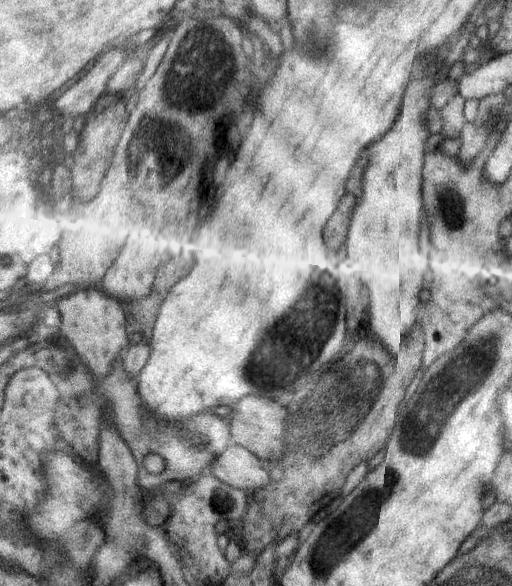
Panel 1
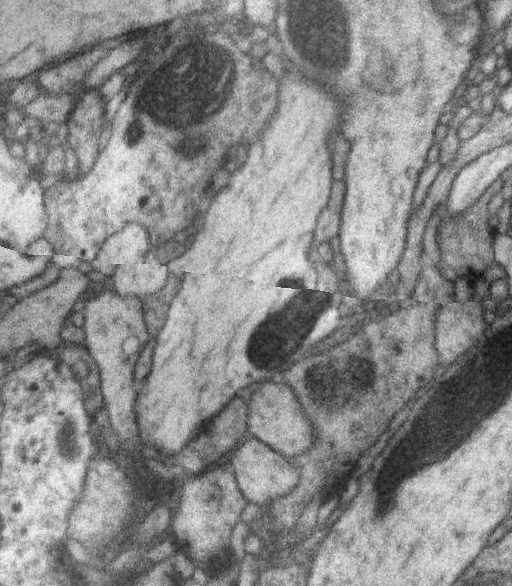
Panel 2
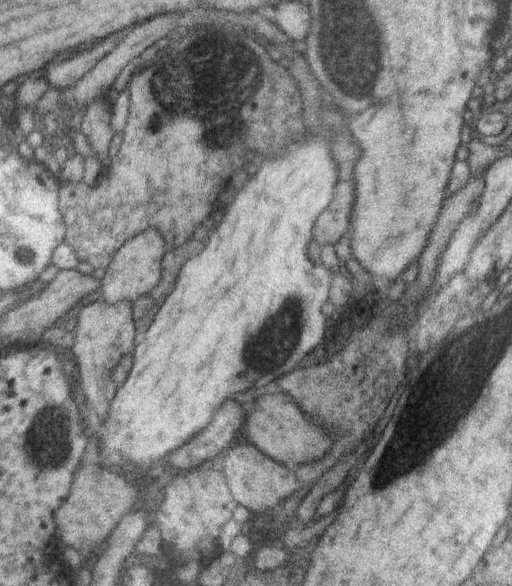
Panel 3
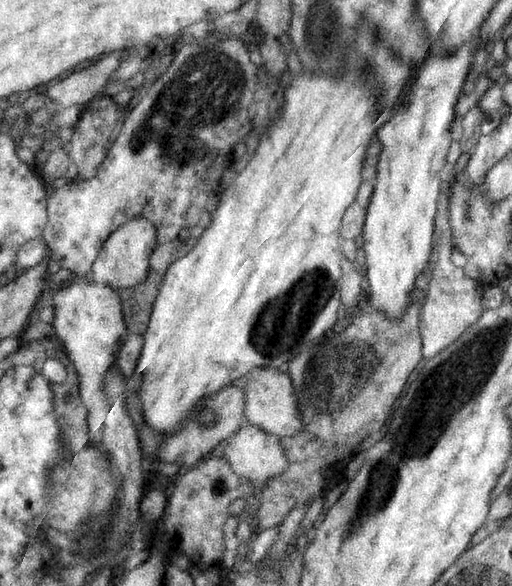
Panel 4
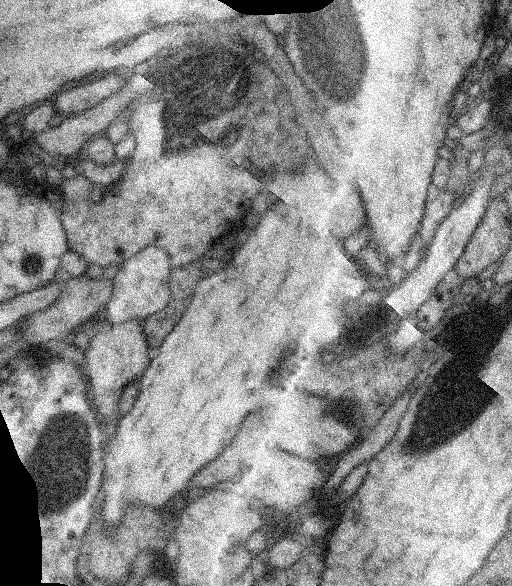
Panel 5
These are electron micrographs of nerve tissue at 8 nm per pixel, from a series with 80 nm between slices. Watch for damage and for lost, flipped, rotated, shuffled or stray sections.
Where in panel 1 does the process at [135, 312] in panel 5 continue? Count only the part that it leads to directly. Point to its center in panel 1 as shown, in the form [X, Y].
[131, 278]

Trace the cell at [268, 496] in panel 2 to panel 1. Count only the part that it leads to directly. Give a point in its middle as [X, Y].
[239, 469]

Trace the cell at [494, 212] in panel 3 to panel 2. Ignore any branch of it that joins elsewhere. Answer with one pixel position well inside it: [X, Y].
[472, 183]

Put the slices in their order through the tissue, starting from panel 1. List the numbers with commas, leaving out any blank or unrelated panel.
1, 4, 2, 3, 5

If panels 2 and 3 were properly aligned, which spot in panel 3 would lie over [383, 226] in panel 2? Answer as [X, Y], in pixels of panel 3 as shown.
[402, 225]

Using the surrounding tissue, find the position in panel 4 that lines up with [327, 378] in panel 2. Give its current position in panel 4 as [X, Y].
[330, 370]

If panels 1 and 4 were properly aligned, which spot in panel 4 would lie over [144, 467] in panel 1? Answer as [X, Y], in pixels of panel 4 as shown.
[148, 450]

